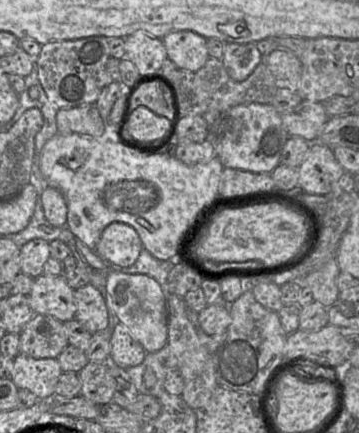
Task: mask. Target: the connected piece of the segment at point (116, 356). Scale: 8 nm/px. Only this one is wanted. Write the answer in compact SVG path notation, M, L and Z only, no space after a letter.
M122 323L116 324L111 330L110 344L110 362L125 369L141 364L147 355L143 346Z

